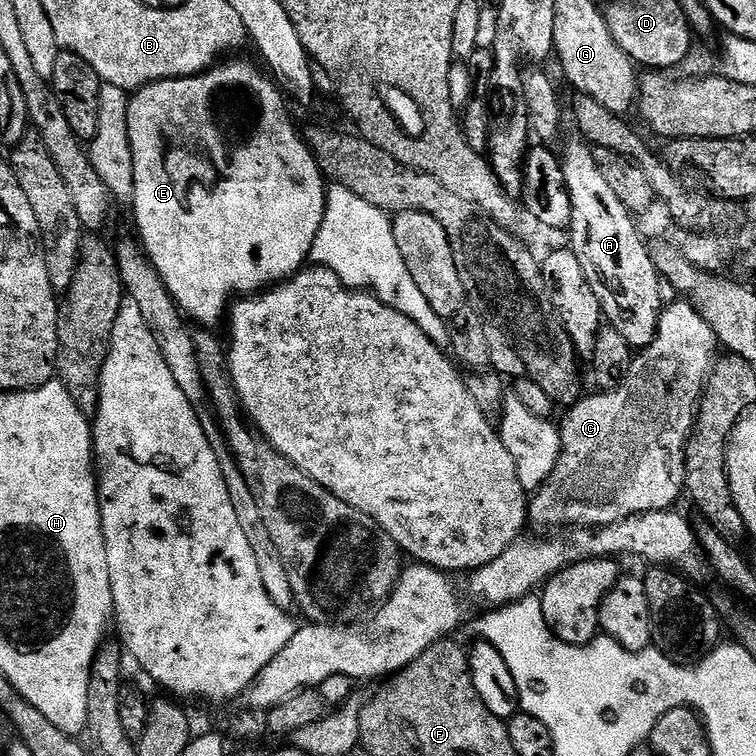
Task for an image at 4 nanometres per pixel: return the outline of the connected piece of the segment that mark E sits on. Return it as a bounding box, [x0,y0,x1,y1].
[128,58,326,326]

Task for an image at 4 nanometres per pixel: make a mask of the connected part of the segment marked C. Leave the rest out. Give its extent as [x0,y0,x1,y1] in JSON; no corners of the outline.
[528,302,718,530]

